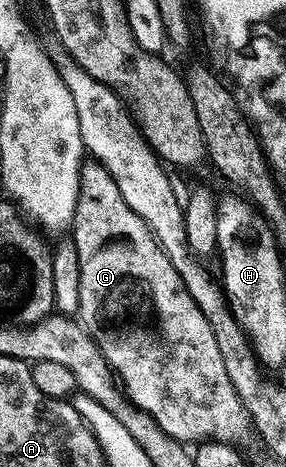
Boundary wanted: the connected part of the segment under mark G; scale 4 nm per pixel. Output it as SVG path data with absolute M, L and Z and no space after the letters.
M94 161L84 162L83 168L79 170L79 200L75 206L74 231L73 242L77 249L77 261L81 269L81 305L77 318L91 334L91 340L103 354L108 366L114 371L123 394L131 400L132 405L144 411L161 430L169 433L169 437L173 437L178 443L184 445L192 445L191 443L199 445L204 441L240 445L239 443L249 442L251 437L253 439L250 413L242 404L241 397L238 396L237 390L229 379L224 358L221 357L221 352L217 349L213 326L206 319L205 313L198 307L197 301L193 301L193 297L189 295L189 289L181 281L177 269L173 269L173 261L169 261L169 257L161 249L161 245L155 240L153 233L145 225L145 221L141 221L141 217L137 217L137 213L133 213L133 209L129 209L129 205L125 205L125 197L121 197L121 193L117 189L117 181L113 181L109 172L101 164Z

